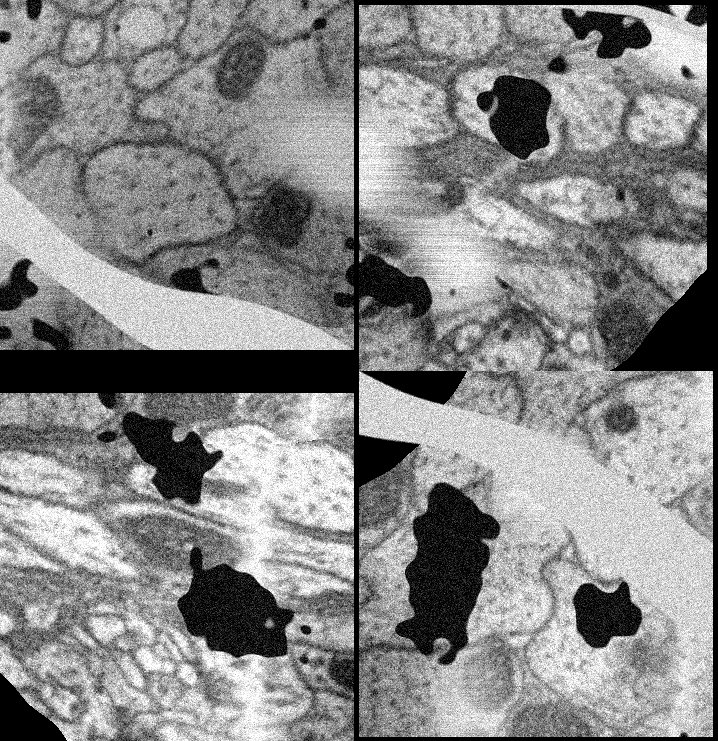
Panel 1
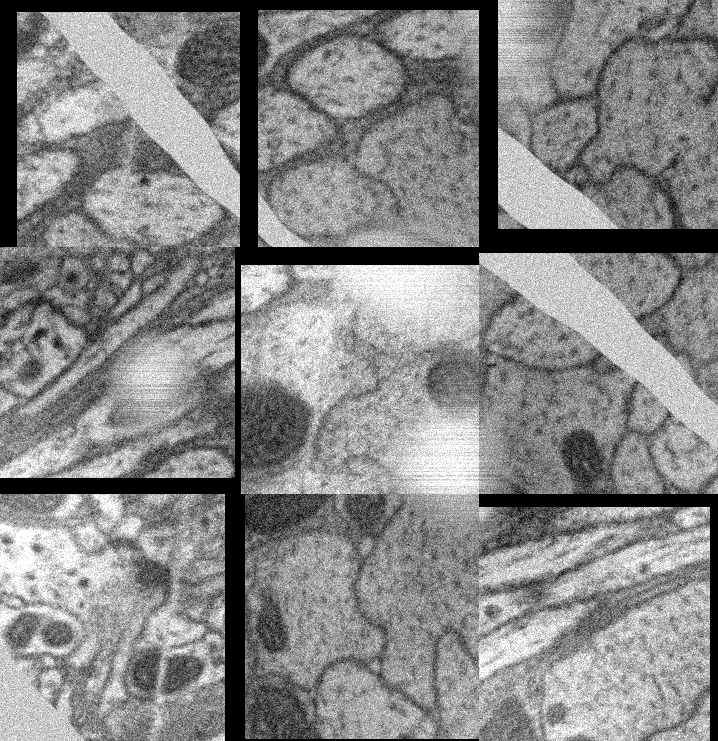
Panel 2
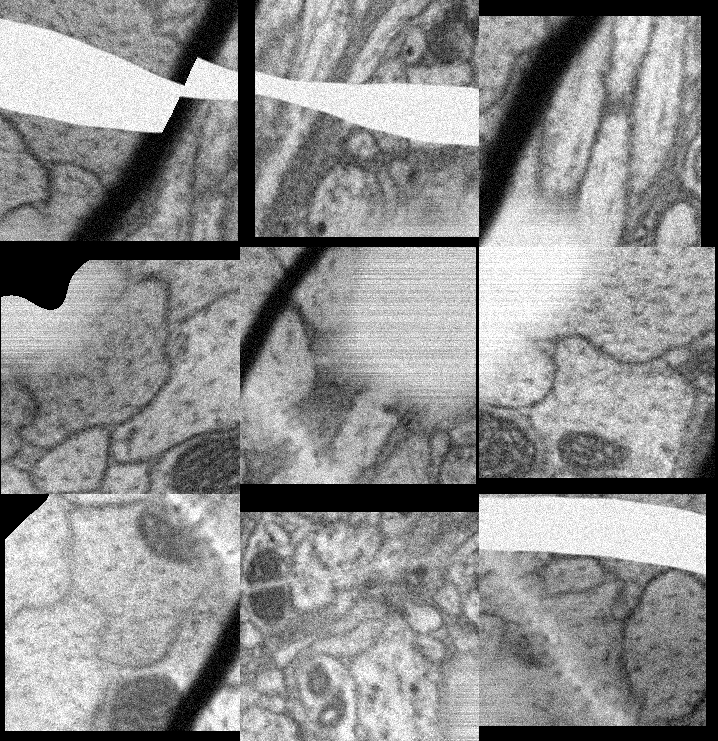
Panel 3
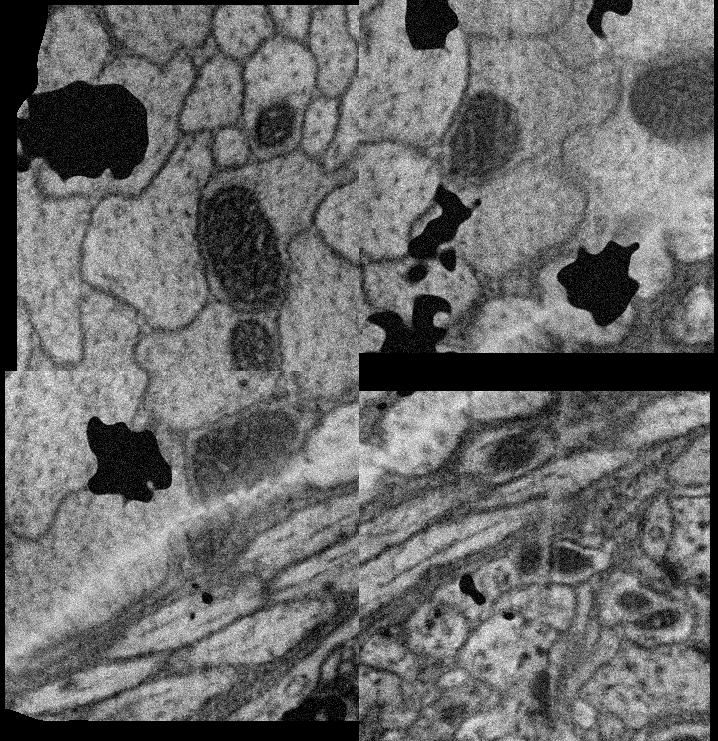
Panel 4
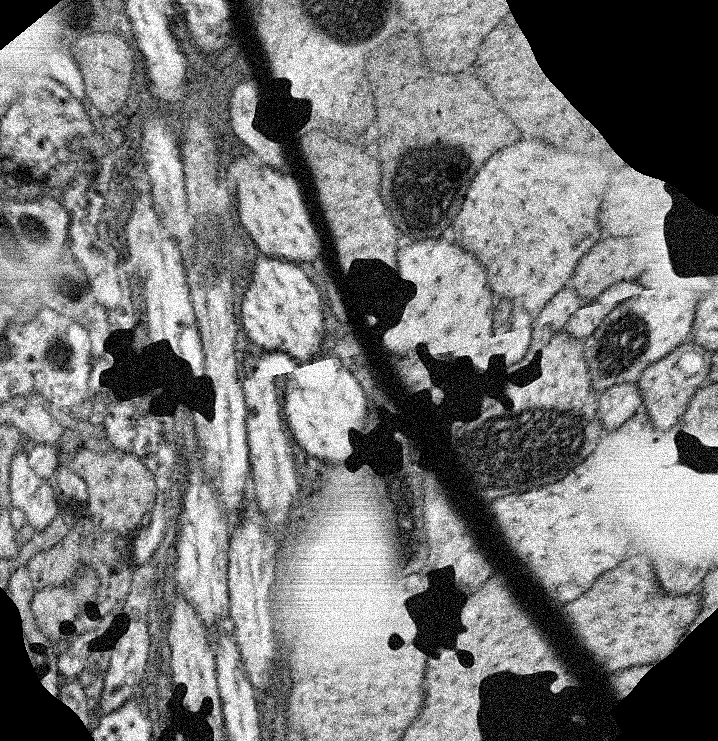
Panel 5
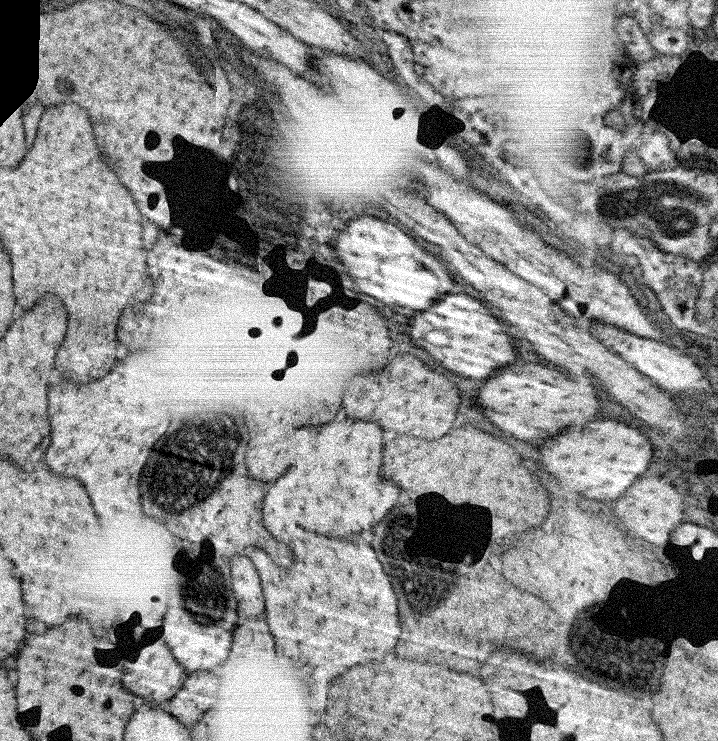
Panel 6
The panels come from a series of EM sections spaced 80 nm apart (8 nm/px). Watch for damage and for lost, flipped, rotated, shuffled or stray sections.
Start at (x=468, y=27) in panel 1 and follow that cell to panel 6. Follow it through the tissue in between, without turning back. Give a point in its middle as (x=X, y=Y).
(x=407, y=399)

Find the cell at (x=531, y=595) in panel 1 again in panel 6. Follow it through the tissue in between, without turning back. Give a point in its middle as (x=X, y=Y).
(x=71, y=231)

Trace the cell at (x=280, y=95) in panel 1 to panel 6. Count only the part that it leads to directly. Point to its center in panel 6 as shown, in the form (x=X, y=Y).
(x=330, y=603)

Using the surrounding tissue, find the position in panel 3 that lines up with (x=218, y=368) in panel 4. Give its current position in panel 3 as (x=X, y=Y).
(x=610, y=415)

